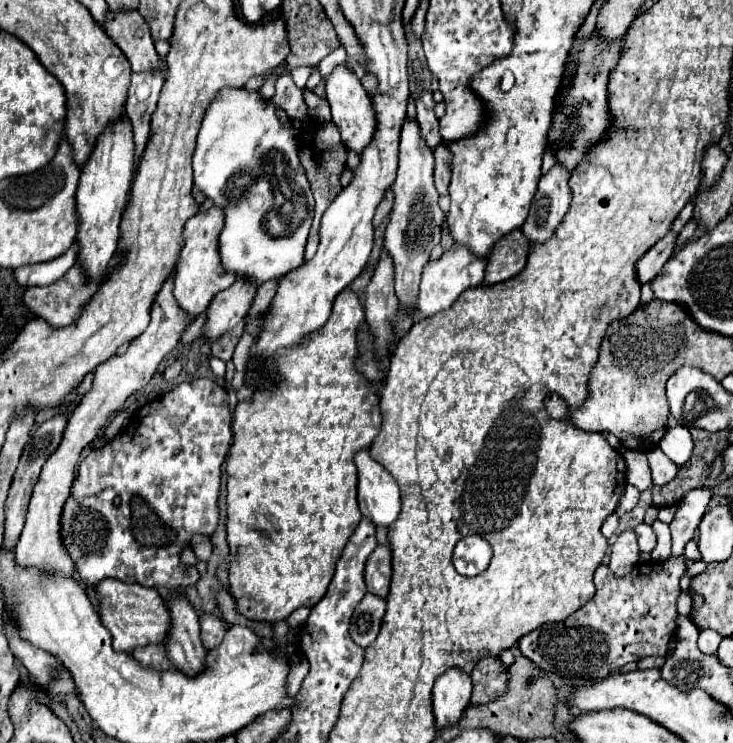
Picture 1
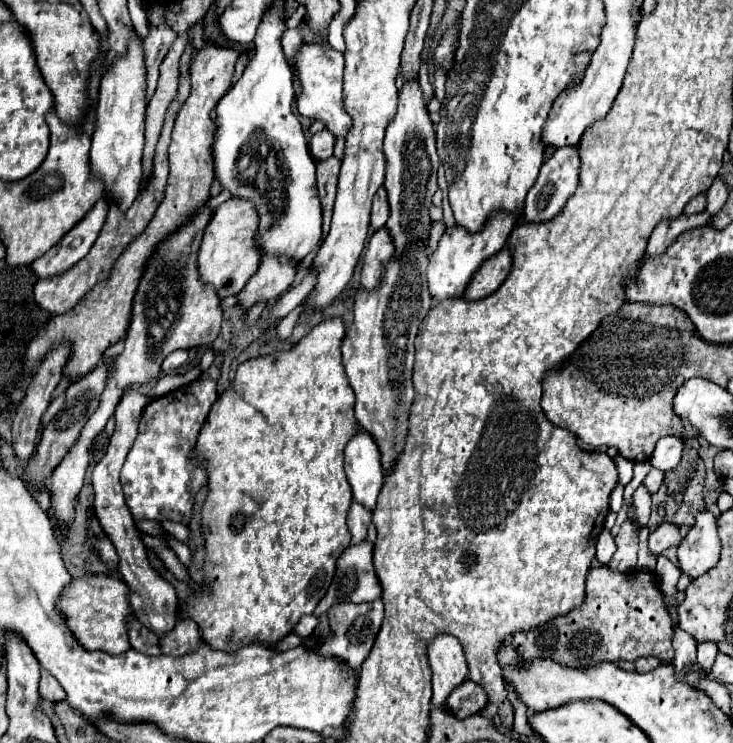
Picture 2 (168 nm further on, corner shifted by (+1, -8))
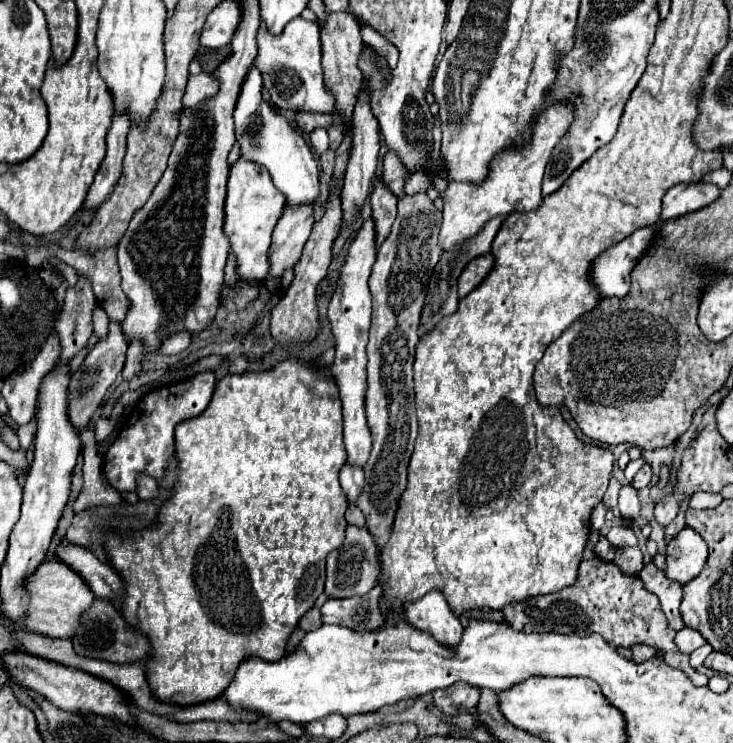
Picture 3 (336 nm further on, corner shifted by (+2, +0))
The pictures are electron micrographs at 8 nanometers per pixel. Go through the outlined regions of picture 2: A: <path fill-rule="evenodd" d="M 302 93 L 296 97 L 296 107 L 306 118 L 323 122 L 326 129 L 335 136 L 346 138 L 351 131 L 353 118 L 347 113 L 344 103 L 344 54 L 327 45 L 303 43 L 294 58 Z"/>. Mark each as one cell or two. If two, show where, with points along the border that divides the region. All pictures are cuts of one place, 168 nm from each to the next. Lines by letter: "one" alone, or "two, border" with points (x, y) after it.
A: one

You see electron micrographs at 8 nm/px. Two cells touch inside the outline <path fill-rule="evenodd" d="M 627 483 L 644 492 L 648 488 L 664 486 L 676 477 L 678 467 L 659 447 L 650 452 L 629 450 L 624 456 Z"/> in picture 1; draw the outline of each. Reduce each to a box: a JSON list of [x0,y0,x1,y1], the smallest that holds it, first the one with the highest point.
[[647,447,678,486],[624,450,653,492]]

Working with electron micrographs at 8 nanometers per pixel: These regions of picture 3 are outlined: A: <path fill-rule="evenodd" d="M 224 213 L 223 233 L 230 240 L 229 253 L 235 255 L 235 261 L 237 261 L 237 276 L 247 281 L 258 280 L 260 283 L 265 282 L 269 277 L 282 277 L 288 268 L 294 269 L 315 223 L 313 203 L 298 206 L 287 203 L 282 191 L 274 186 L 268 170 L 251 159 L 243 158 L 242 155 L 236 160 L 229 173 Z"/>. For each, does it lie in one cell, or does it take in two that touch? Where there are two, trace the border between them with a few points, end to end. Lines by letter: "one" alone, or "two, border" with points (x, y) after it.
A: two, border (287, 203), (273, 227), (268, 253), (269, 276)

